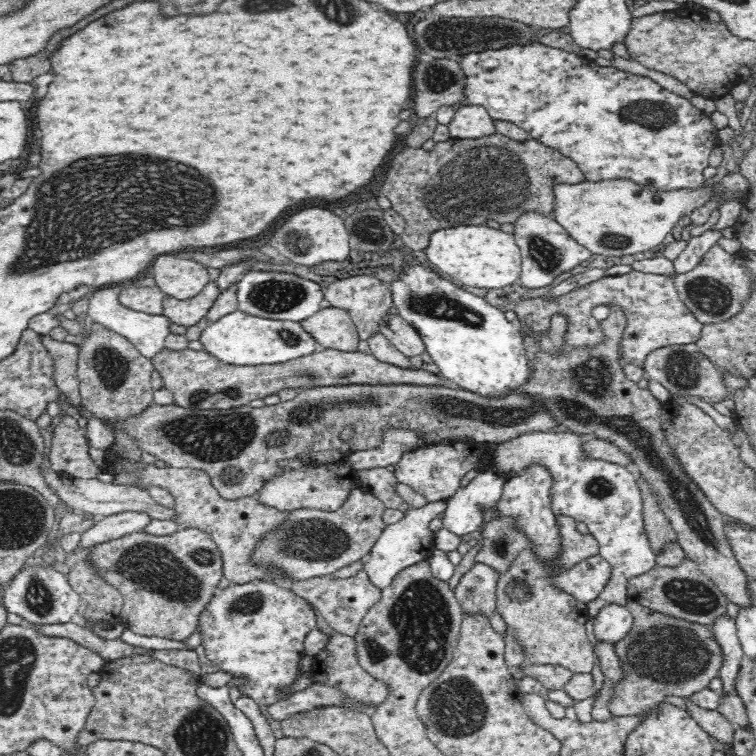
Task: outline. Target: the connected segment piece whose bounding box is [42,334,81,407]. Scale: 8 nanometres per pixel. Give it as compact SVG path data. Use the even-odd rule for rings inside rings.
M49 334L42 335L42 340L54 361L56 386L67 397L70 405L78 407L81 404L77 375L79 346L53 339Z

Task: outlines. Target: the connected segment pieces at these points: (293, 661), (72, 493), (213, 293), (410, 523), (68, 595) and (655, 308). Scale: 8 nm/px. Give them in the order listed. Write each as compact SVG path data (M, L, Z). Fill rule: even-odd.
M252 581L246 585L229 584L216 592L199 618L197 629L201 632L201 644L205 654L219 670L229 674L229 680L236 679L236 688L242 695L252 698L259 706L271 706L282 701L299 684L300 660L304 656L306 634L316 628L316 613L300 595L291 588L272 581Z
M51 467L41 468L41 473L46 478L46 483L50 485L50 489L58 495L62 502L78 512L89 512L107 517L132 511L144 513L151 519L158 520L170 520L175 512L175 509L166 508L155 502L154 498L149 496L146 488L139 489L132 486L106 484L106 482L100 482L97 478L74 478L68 473L57 473Z
M210 281L200 291L200 294L188 300L181 301L166 295L163 302L163 315L168 318L171 324L187 327L194 326L206 316L220 293L216 283Z
M440 500L438 505L429 505L422 509L410 508L405 512L405 517L402 520L396 524L386 525L380 538L374 543L372 552L363 561L363 570L367 572L374 586L383 590L400 571L431 558L435 549L433 537L435 532L430 530L429 522L439 512L445 512L446 507L447 502Z
M29 563L24 566L3 591L2 605L6 614L22 616L24 624L55 625L66 624L78 619L79 594L71 587L67 575L56 572L51 566Z
M634 269L624 275L604 276L599 280L590 282L590 284L586 284L586 286L570 290L567 294L558 296L556 300L547 300L542 296L526 298L526 300L516 304L514 312L516 312L516 320L524 322L524 326L532 330L531 336L536 338L536 341L541 338L548 338L548 334L550 334L550 318L554 314L564 314L569 322L566 334L564 334L567 347L570 347L570 350L592 349L607 340L601 321L597 321L591 314L591 310L600 304L620 308L627 320L620 338L619 358L634 360L636 367L642 369L643 377L648 379L650 392L661 403L666 402L672 394L657 380L645 375L646 357L653 350L663 346L696 343L700 338L701 328L703 327L680 299L674 276L646 274Z

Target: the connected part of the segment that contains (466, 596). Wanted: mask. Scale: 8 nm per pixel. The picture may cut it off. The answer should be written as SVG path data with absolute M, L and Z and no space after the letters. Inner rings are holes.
M476 563L460 579L454 594L465 616L486 617L496 610L496 584L499 574L486 564Z

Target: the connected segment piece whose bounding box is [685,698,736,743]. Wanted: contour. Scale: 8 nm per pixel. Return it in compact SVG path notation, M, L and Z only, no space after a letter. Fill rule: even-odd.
M690 698L686 700L686 710L688 714L714 738L719 738L722 742L731 743L734 734L734 726L718 710L706 711L696 707Z

